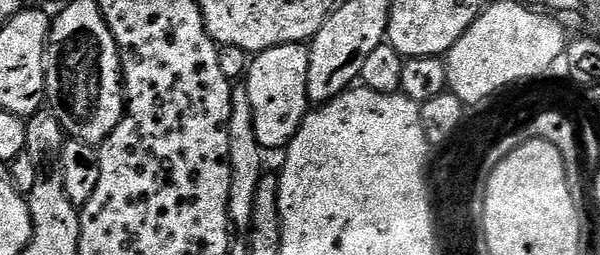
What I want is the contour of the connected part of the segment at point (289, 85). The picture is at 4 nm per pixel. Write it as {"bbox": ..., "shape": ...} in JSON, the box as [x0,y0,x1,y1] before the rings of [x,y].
{"bbox":[247,43,309,150],"shape":[[[306,43],[282,44],[258,53],[247,72],[247,97],[253,112],[253,130],[257,130],[257,142],[264,150],[286,149],[299,130],[299,123],[309,111],[307,99],[307,71],[309,48]]]}

